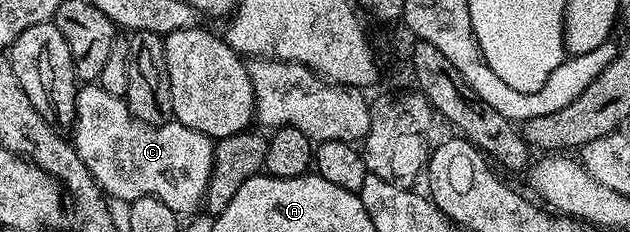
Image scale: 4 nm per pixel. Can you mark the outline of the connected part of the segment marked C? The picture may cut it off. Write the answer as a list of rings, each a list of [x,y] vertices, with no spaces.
[[[86,84],[76,96],[73,134],[75,152],[80,160],[84,160],[88,172],[92,172],[102,193],[111,199],[119,198],[123,204],[129,204],[141,198],[159,198],[179,216],[193,215],[205,203],[208,180],[212,176],[215,139],[209,138],[204,132],[196,132],[196,128],[188,128],[173,120],[166,120],[161,124],[139,122],[132,116],[125,98],[104,92],[100,85]]]

